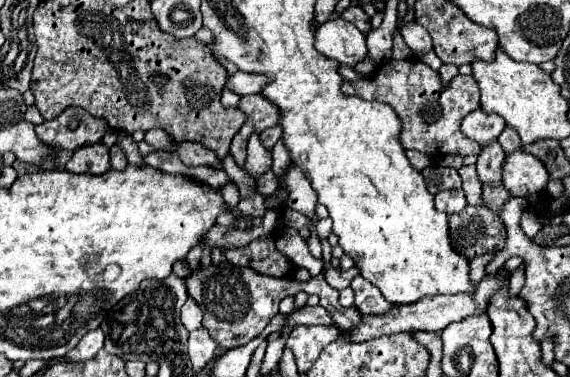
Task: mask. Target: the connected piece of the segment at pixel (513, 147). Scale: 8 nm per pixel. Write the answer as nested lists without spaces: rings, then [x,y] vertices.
[[[506,128],[506,130],[500,134],[498,142],[500,142],[500,146],[504,148],[506,156],[512,154],[512,152],[516,152],[516,150],[520,150],[520,146],[522,146],[522,144],[520,144],[520,136],[516,134],[516,130],[510,130],[510,128]]]

